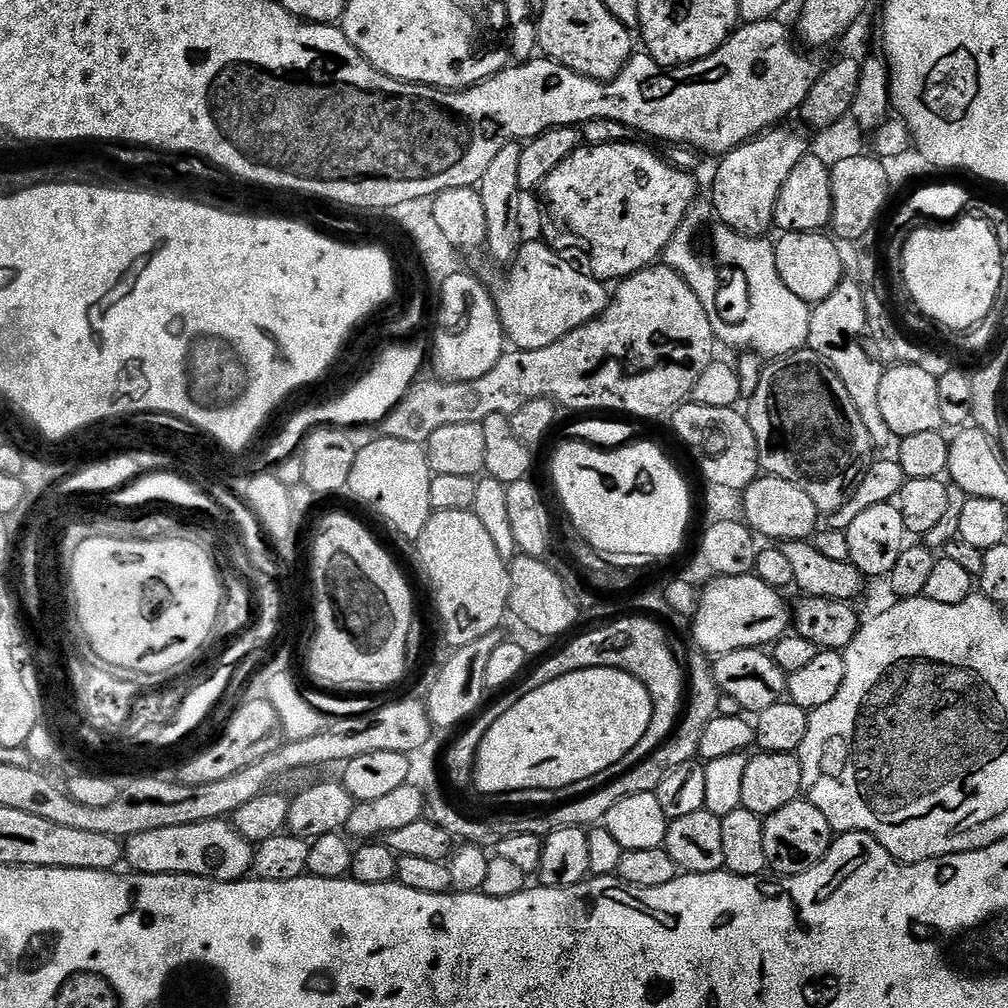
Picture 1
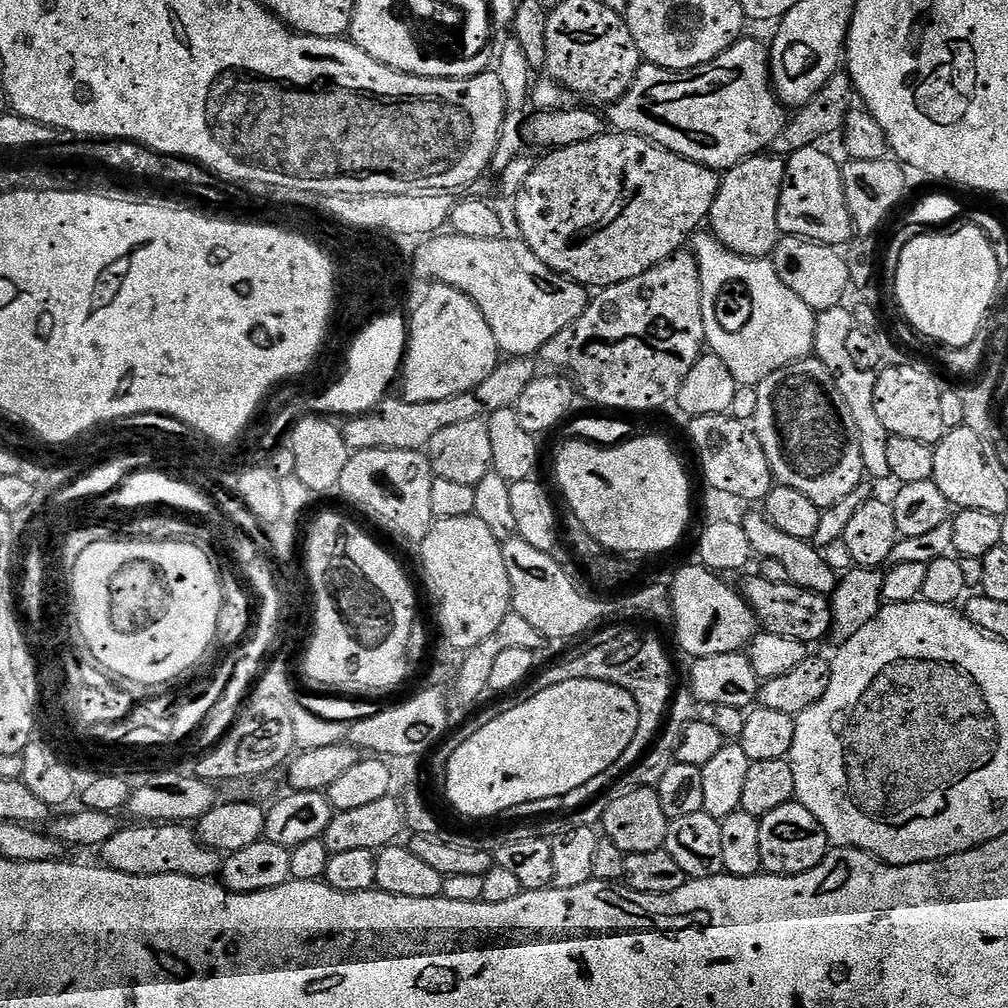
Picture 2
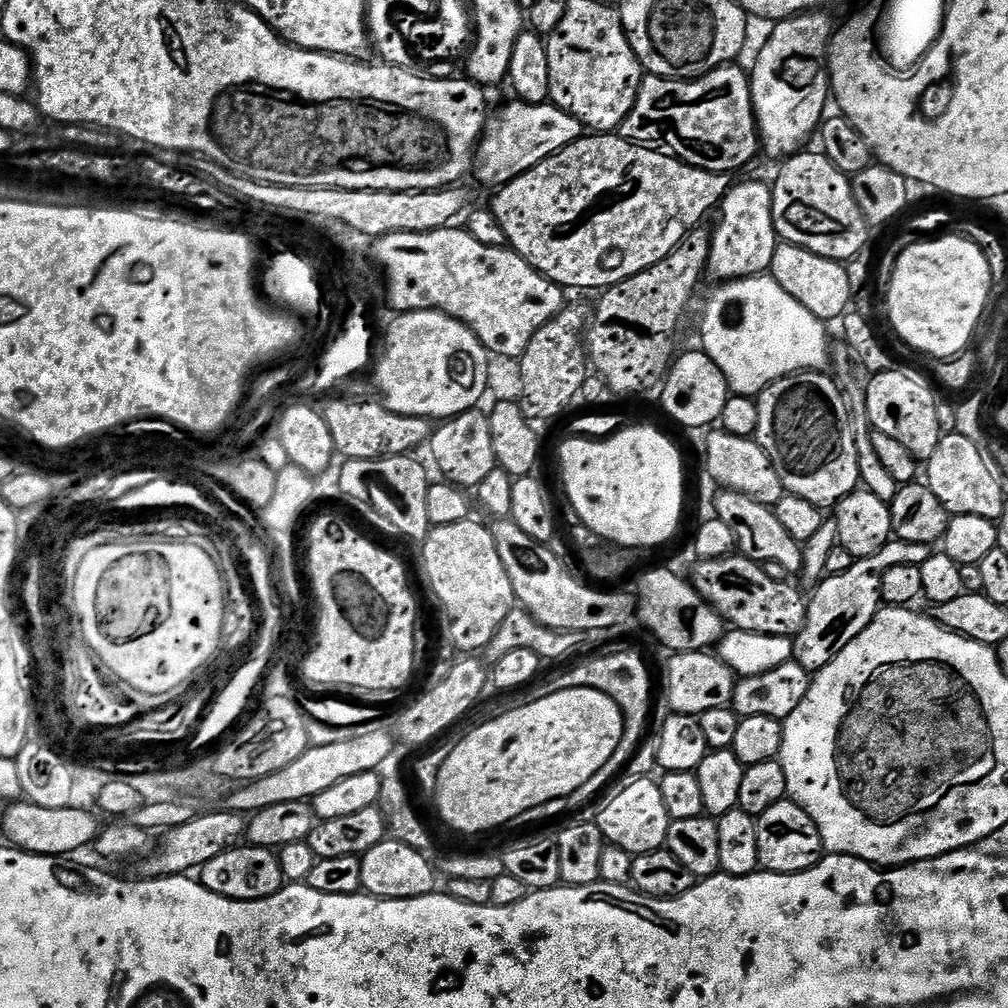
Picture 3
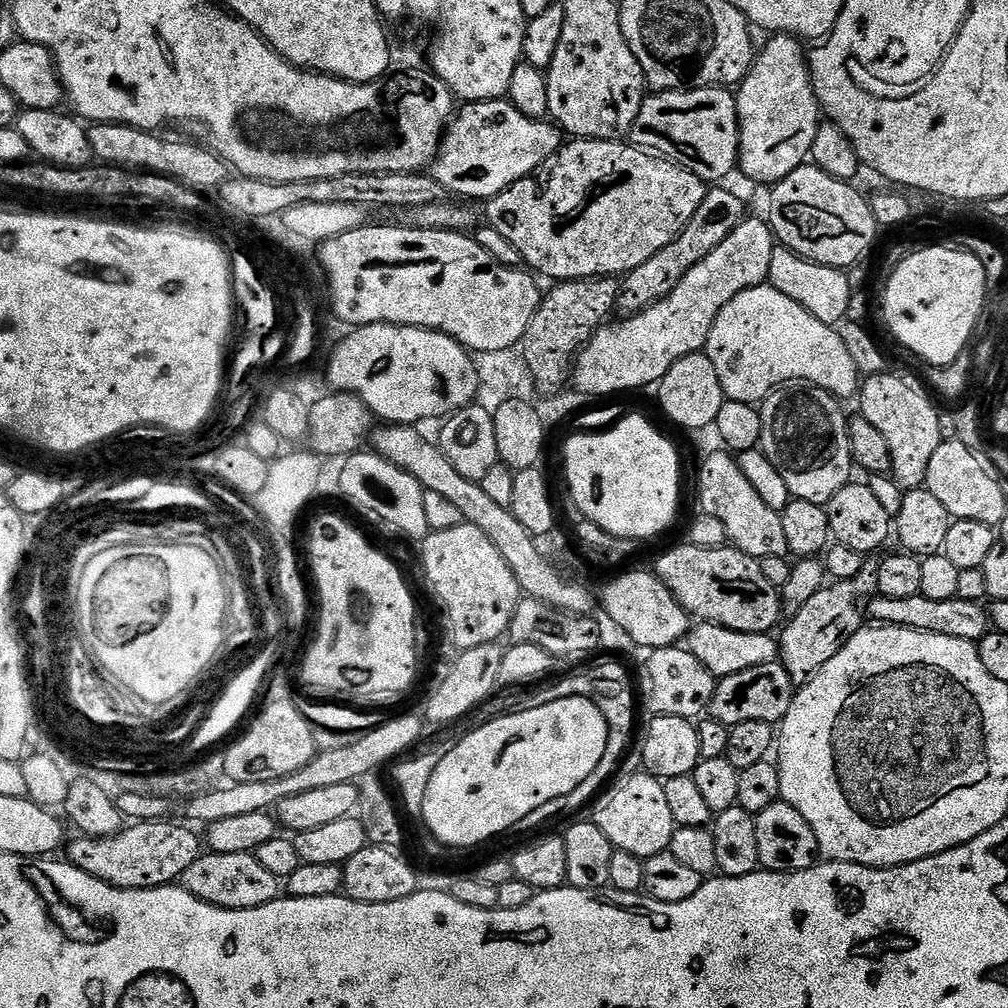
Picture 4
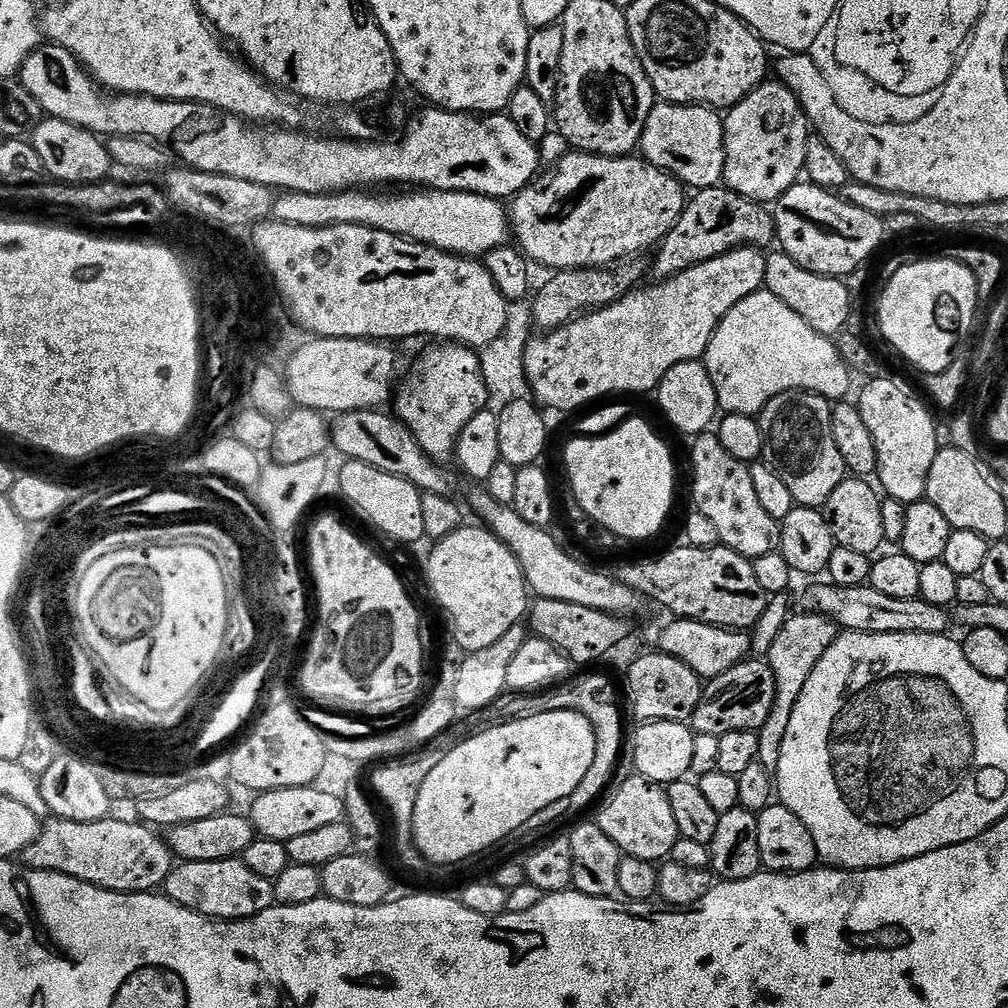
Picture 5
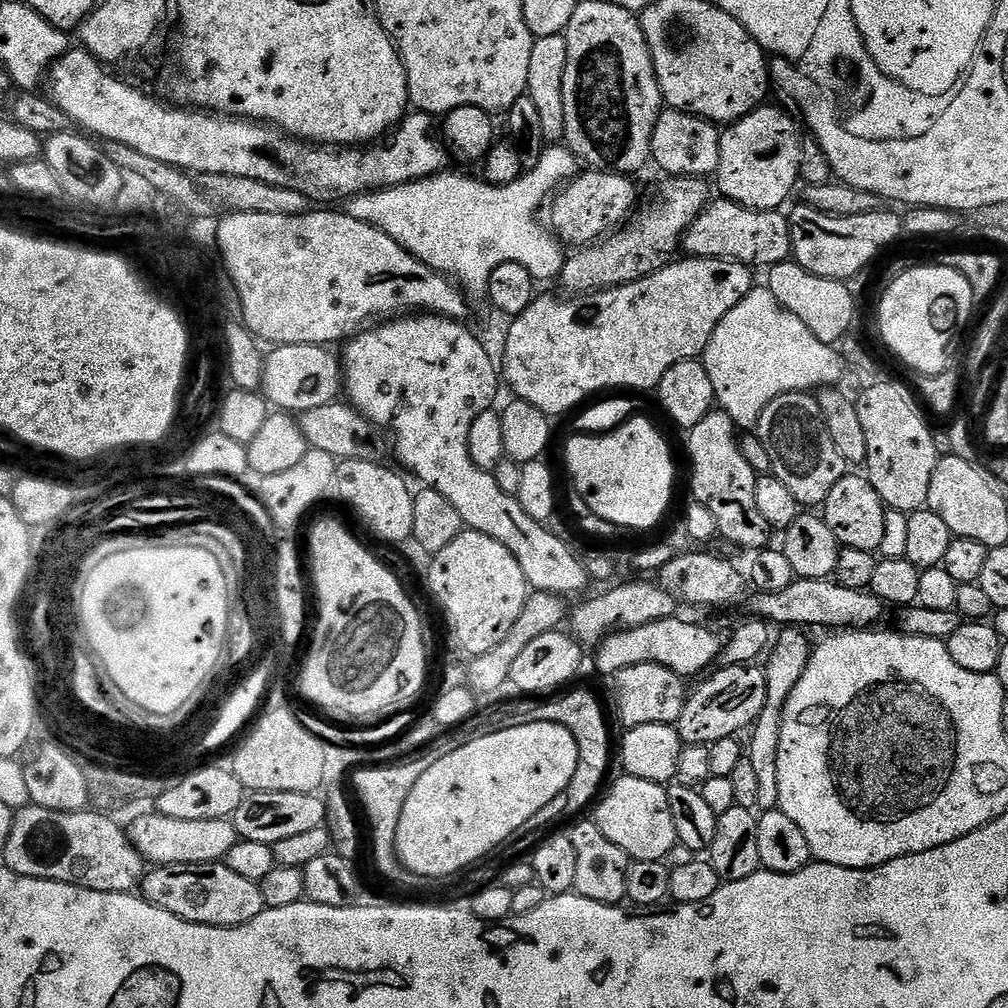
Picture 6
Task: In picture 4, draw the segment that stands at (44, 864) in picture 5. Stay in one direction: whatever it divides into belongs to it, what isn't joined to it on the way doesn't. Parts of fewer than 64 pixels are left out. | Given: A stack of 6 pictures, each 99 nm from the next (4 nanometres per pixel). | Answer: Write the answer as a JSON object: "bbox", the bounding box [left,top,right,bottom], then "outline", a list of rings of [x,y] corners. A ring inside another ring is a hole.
{"bbox":[67,819,202,890],"outline":[[[167,819],[151,820],[148,823],[126,826],[114,836],[77,838],[72,845],[67,845],[67,859],[75,868],[86,870],[86,874],[112,884],[115,888],[138,890],[175,885],[201,856],[202,840],[190,829],[183,828],[180,824],[168,823]]]}

